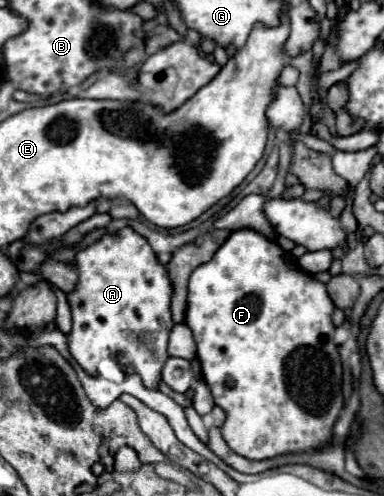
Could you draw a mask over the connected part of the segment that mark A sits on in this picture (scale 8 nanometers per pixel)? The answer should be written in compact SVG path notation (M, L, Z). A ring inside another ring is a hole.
M125 226L117 234L103 234L91 246L79 250L75 254L73 266L79 274L75 290L67 294L67 302L71 306L73 326L69 336L69 352L77 360L77 364L89 372L89 376L97 376L97 364L101 358L117 358L121 366L133 368L149 390L159 388L161 370L167 362L167 340L173 328L171 320L171 296L173 284L169 280L167 268L157 260L153 248L145 240L145 236L137 234L133 228Z

